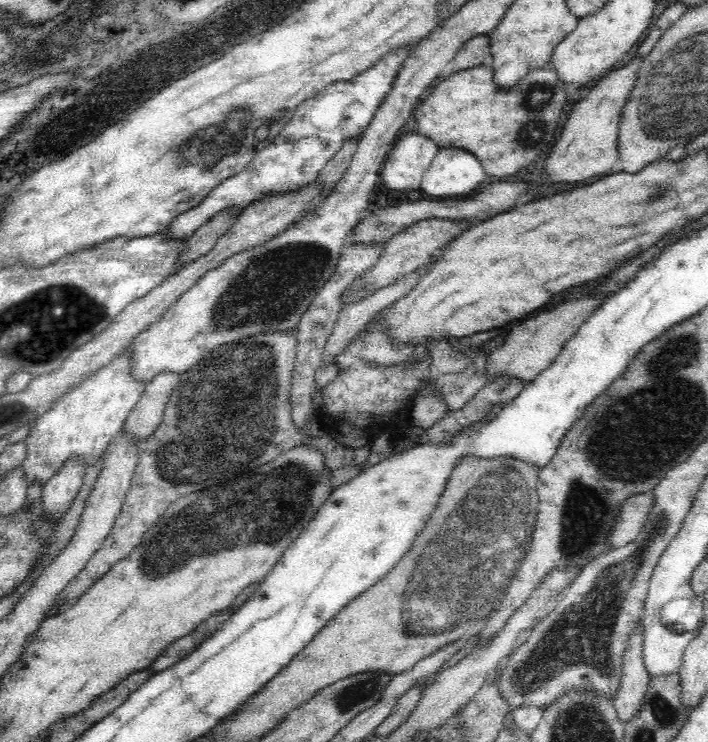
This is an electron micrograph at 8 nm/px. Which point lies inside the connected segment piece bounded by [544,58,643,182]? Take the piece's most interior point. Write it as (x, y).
(589, 143)

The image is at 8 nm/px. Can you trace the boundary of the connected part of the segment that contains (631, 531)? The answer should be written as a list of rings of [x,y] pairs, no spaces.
[[[654,494],[628,497],[624,506],[620,508],[620,516],[616,520],[616,526],[611,530],[612,536],[608,540],[610,543],[608,547],[616,549],[636,540],[652,506],[654,506]]]

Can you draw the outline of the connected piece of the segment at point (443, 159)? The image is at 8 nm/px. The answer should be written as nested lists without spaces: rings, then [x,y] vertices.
[[[440,149],[437,155],[432,159],[428,170],[425,170],[424,176],[421,178],[422,190],[424,190],[426,194],[434,196],[434,198],[444,198],[444,196],[462,196],[462,194],[470,194],[470,192],[466,192],[466,190],[478,190],[478,186],[482,184],[484,176],[486,176],[482,164],[480,164],[478,160],[474,160],[472,154],[464,154],[464,152],[460,152],[460,154],[456,154],[456,156],[450,156],[450,154],[444,152],[444,150],[450,149]]]

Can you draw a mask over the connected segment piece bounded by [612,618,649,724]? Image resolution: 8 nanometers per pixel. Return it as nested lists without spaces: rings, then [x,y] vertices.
[[[642,618],[639,626],[626,646],[626,652],[622,656],[622,678],[620,678],[620,688],[616,690],[616,698],[612,701],[618,719],[622,724],[628,722],[633,715],[640,710],[641,703],[644,702],[645,691],[648,690],[648,673],[644,666],[641,649]]]

